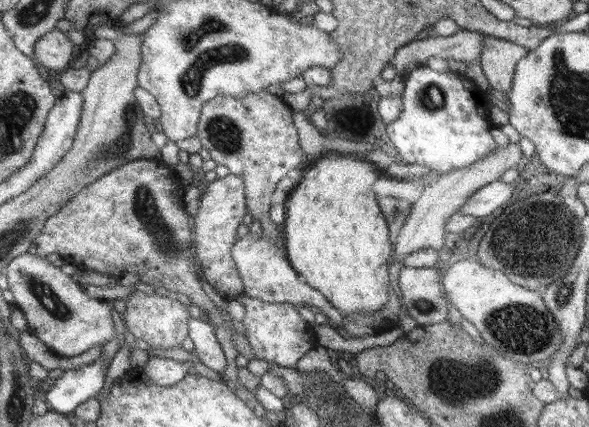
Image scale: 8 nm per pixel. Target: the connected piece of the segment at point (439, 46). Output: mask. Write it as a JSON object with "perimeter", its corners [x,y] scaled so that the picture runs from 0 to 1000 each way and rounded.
{"perimeter":[[[779,70],[766,84],[740,82],[698,96],[669,126],[662,152],[674,178],[688,180],[698,166],[718,155],[728,136],[749,141],[806,141],[817,131],[818,89],[823,80]]]}

